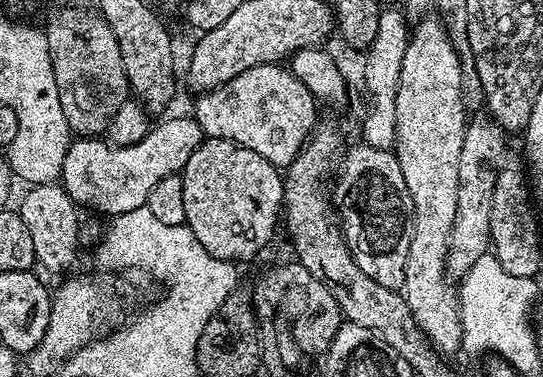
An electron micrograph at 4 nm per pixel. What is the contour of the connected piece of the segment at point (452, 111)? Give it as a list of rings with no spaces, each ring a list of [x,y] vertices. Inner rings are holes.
[[[435,16],[418,19],[405,48],[396,98],[396,136],[393,153],[401,164],[401,176],[405,176],[405,188],[409,188],[409,200],[413,200],[413,228],[409,240],[409,256],[405,260],[405,280],[402,295],[413,312],[413,320],[425,332],[432,346],[444,356],[451,356],[463,344],[459,292],[447,272],[447,245],[449,232],[453,232],[453,216],[457,216],[457,172],[461,164],[463,137],[467,131],[469,116],[463,96],[463,69],[461,60],[451,43],[447,27]]]

